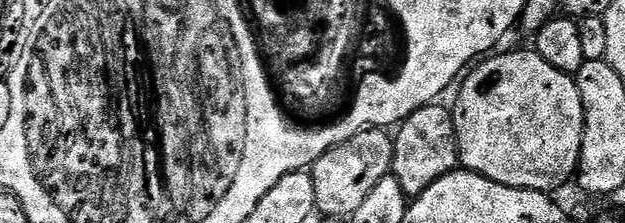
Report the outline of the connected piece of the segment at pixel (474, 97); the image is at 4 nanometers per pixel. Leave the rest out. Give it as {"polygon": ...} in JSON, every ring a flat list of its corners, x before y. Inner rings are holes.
{"polygon":[[533,50,498,55,483,59,461,81,458,101,452,104,461,167,504,186,554,194,557,188,575,179,580,162,584,106,577,79,571,73,556,70]]}

